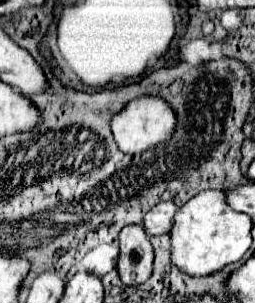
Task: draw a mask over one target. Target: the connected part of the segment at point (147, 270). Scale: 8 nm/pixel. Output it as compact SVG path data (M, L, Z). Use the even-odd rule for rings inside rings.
M126 226L120 232L120 256L118 256L118 276L124 286L140 286L152 274L152 244L142 226Z

